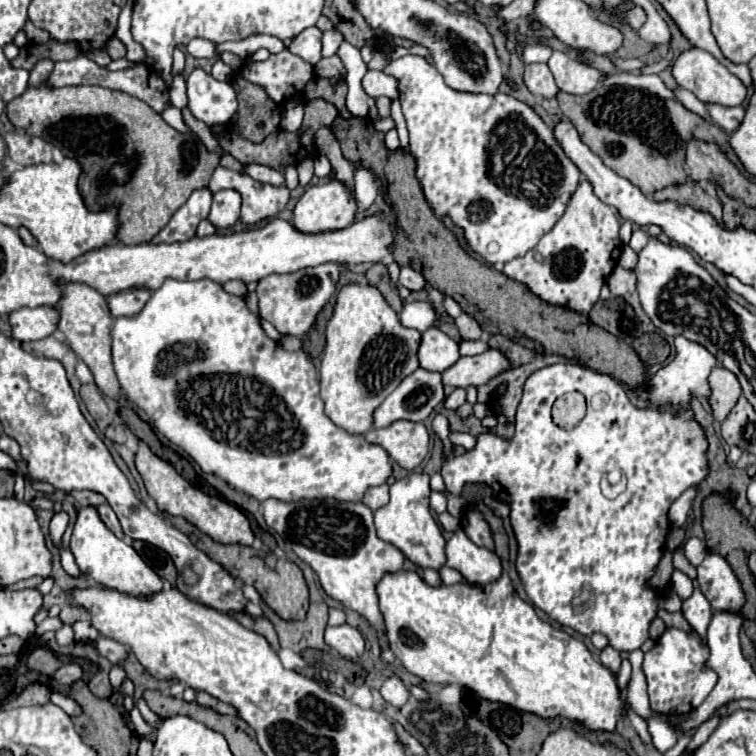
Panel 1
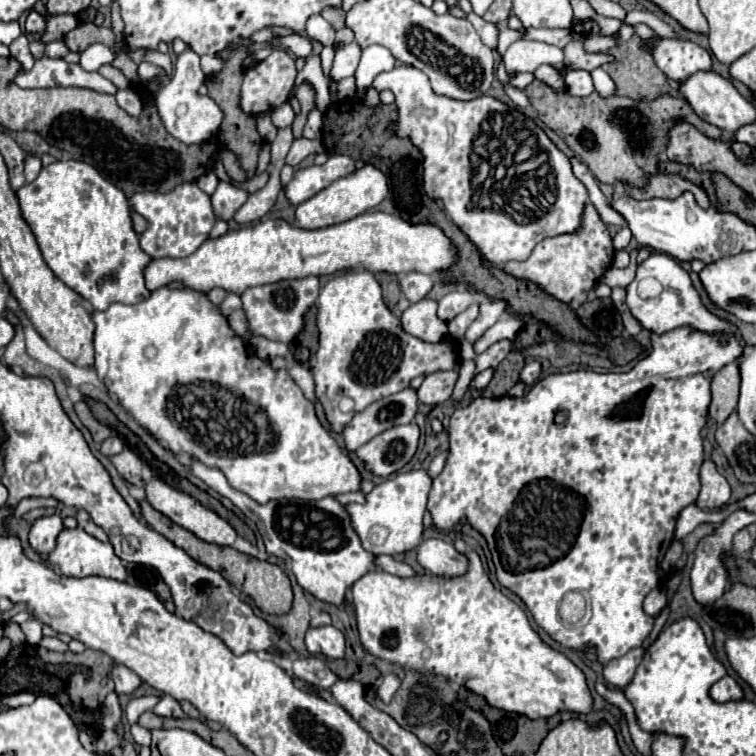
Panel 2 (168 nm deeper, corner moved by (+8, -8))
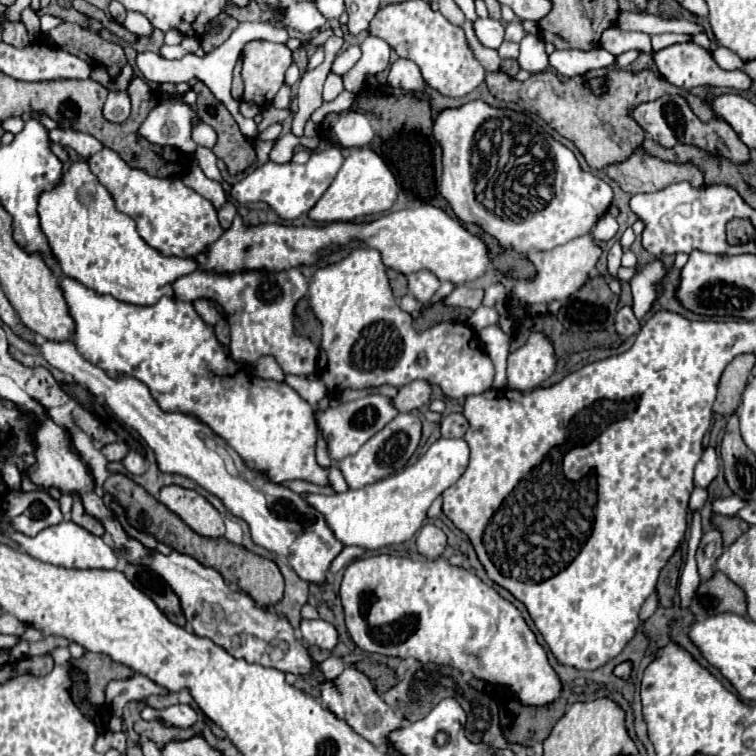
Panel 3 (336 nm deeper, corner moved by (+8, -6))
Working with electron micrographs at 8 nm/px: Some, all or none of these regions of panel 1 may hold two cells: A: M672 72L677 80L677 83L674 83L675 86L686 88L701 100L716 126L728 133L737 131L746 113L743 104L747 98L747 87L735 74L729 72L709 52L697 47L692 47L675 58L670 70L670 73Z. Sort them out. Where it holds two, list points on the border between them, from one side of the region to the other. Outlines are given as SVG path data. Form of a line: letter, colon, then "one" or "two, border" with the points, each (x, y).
A: two, border (706, 105), (711, 103), (726, 106), (742, 105)

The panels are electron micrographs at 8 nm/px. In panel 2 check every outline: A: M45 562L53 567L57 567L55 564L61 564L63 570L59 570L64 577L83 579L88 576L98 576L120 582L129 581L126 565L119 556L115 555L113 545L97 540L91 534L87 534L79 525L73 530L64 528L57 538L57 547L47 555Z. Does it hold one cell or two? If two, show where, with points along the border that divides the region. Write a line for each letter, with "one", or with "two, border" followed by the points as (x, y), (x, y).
A: one

